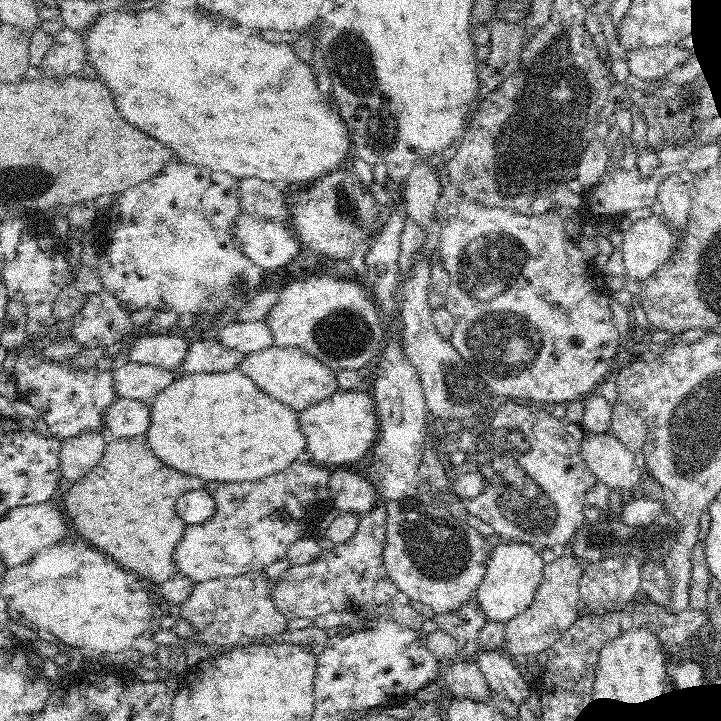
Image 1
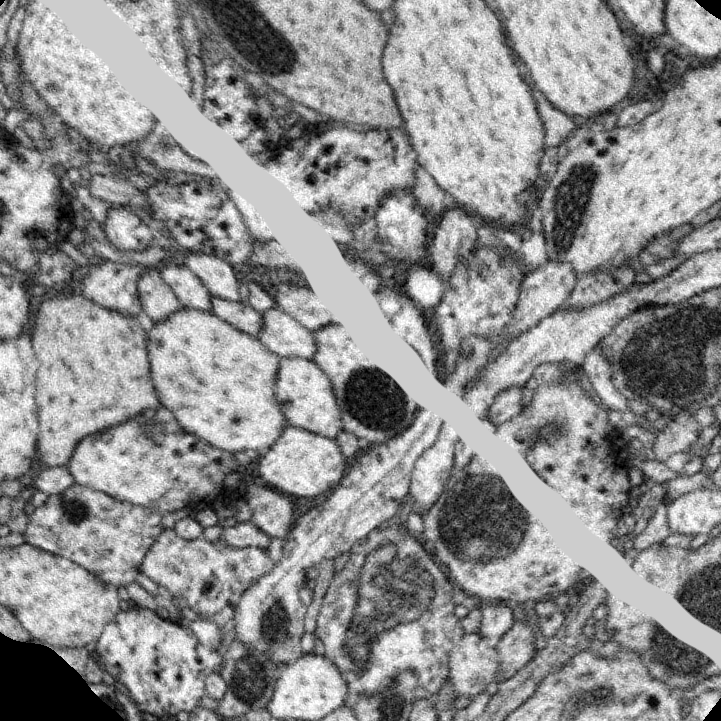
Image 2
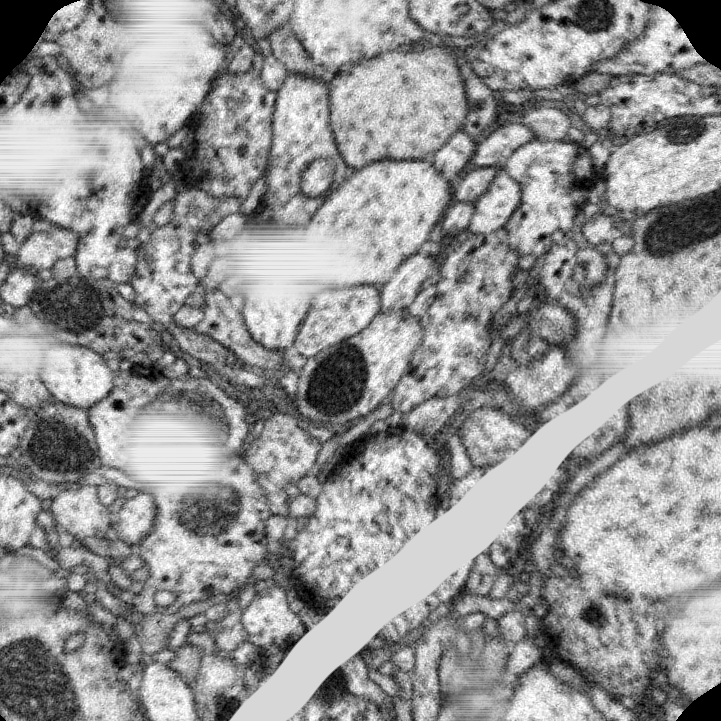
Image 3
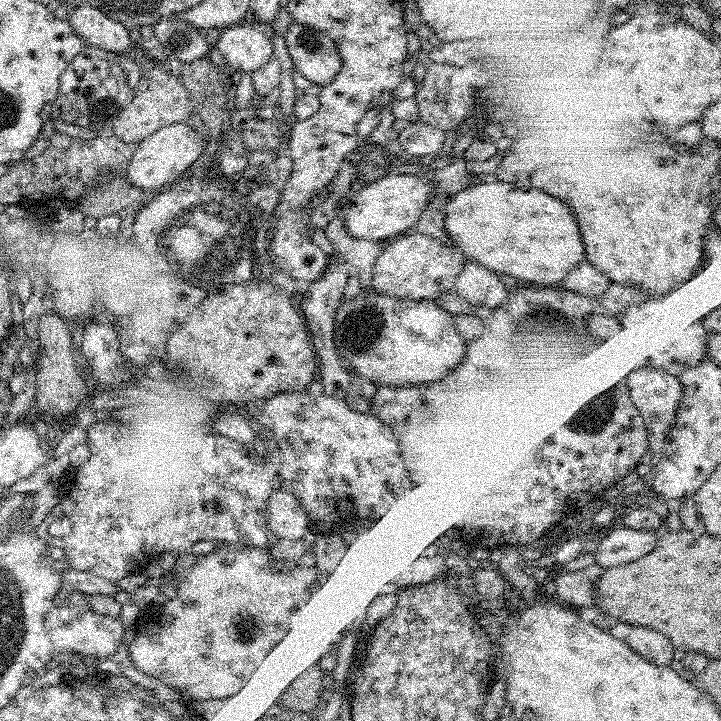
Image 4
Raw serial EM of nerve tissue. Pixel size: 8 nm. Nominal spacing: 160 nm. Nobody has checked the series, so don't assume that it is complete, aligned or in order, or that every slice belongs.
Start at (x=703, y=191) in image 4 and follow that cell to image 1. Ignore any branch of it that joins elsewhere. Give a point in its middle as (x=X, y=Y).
(x=127, y=505)

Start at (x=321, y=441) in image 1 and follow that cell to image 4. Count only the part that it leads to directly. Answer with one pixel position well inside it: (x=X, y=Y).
(x=384, y=207)

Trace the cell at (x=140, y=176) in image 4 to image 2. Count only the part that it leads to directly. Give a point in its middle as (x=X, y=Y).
(x=309, y=690)

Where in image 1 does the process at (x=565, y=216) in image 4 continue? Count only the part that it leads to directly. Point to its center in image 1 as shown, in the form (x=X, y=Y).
(x=222, y=426)

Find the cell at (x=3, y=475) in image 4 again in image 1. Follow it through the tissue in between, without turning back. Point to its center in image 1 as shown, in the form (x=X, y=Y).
(x=647, y=245)

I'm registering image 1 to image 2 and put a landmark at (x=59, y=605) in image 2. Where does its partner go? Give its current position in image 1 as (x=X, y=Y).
(x=257, y=700)

